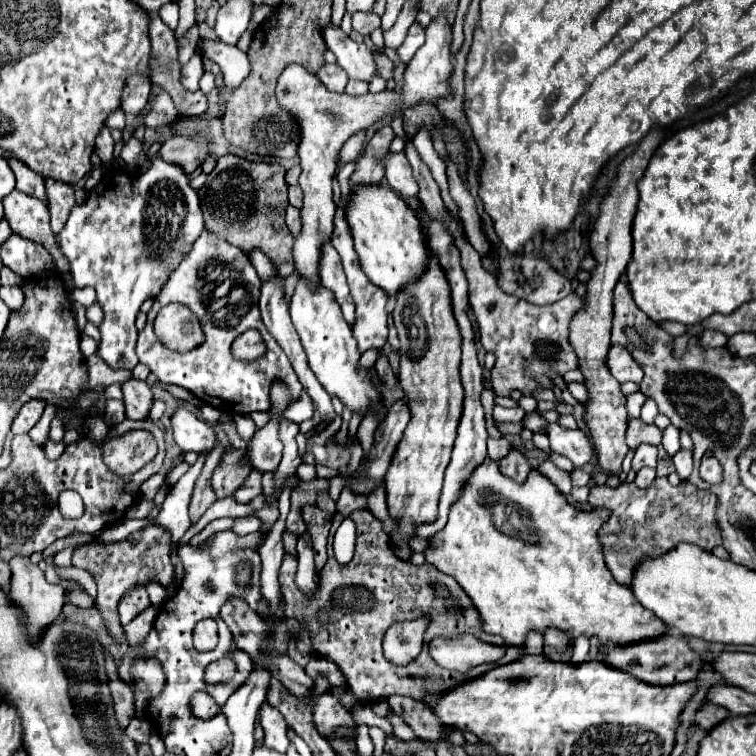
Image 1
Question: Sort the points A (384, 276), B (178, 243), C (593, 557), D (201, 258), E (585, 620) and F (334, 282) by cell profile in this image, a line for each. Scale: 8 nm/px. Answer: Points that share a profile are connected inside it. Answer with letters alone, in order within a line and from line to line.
A
B
C E
D
F

